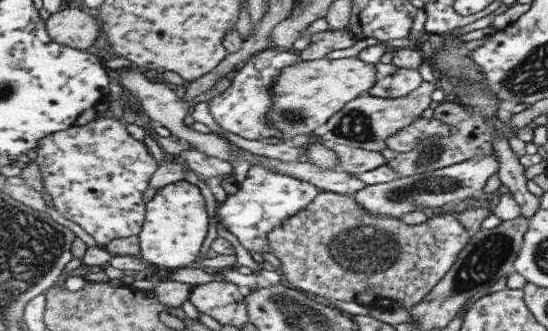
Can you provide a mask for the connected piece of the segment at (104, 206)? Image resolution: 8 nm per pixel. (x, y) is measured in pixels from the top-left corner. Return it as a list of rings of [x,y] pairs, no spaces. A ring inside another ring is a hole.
[[[112,115],[103,117],[95,117],[91,122],[88,122],[85,125],[73,125],[71,128],[65,129],[63,132],[51,133],[50,136],[43,137],[39,141],[38,148],[35,149],[37,153],[37,158],[34,162],[34,165],[39,167],[40,176],[43,179],[43,185],[45,194],[49,197],[51,205],[56,209],[64,218],[73,221],[75,224],[78,224],[84,232],[87,232],[92,238],[94,238],[97,245],[105,247],[107,244],[111,244],[112,241],[128,238],[133,236],[139,236],[142,232],[144,222],[147,220],[147,203],[144,203],[144,193],[148,189],[148,183],[152,179],[152,175],[156,173],[159,169],[158,161],[152,157],[148,147],[144,145],[142,140],[136,140],[130,133],[128,133],[127,122],[122,119],[116,119]]]

